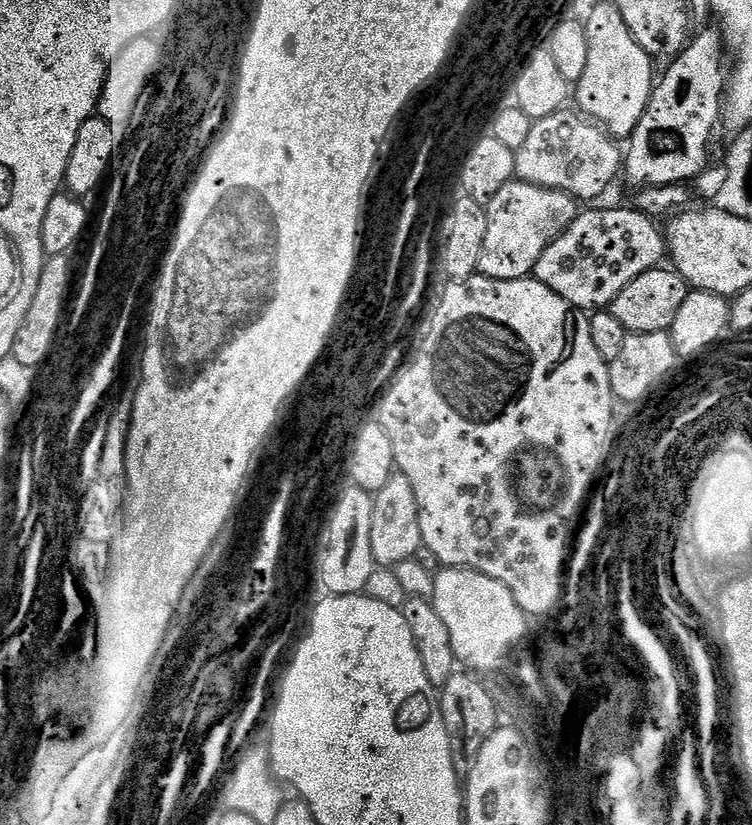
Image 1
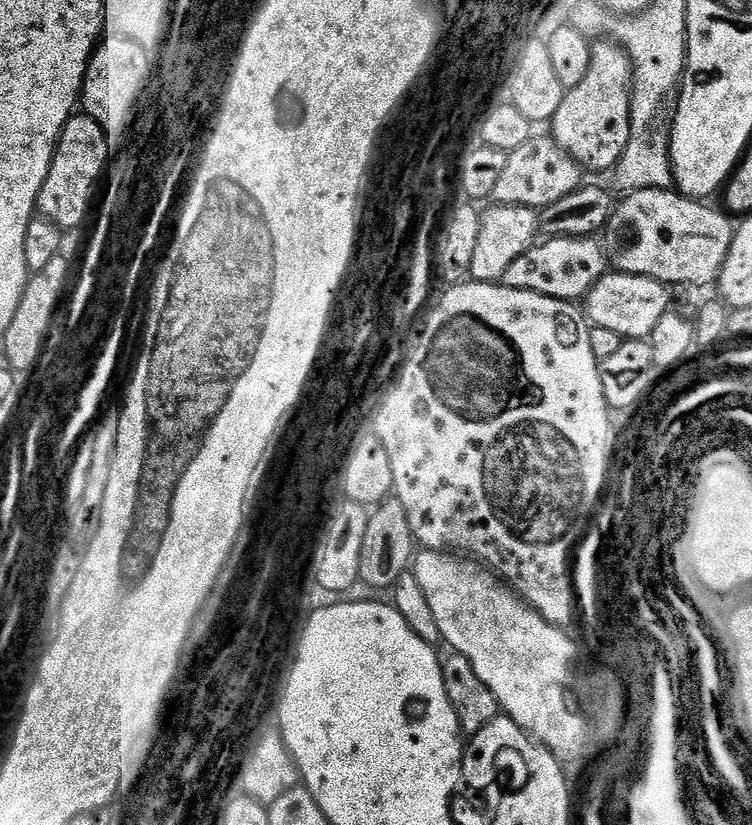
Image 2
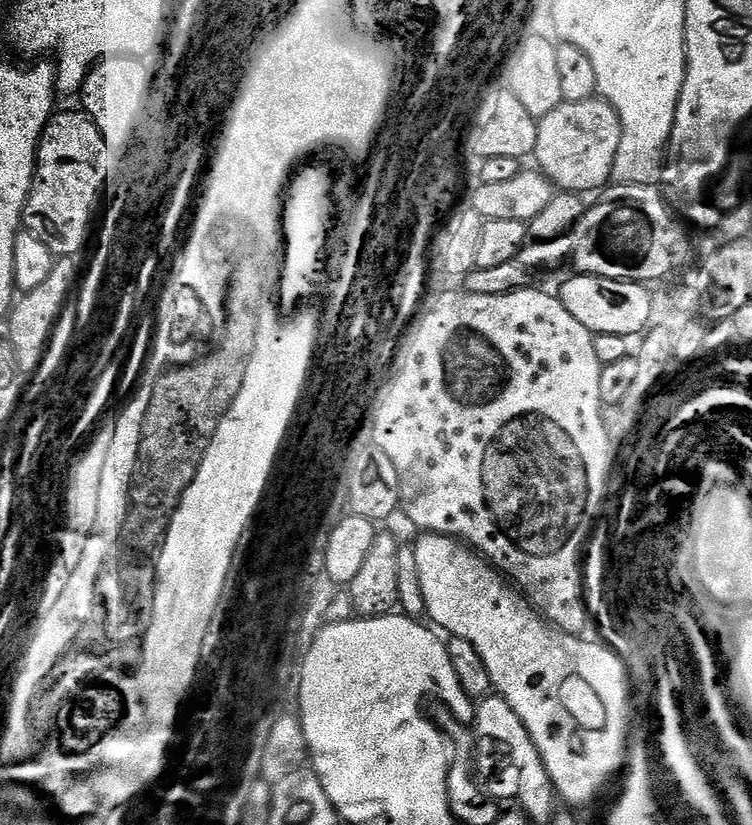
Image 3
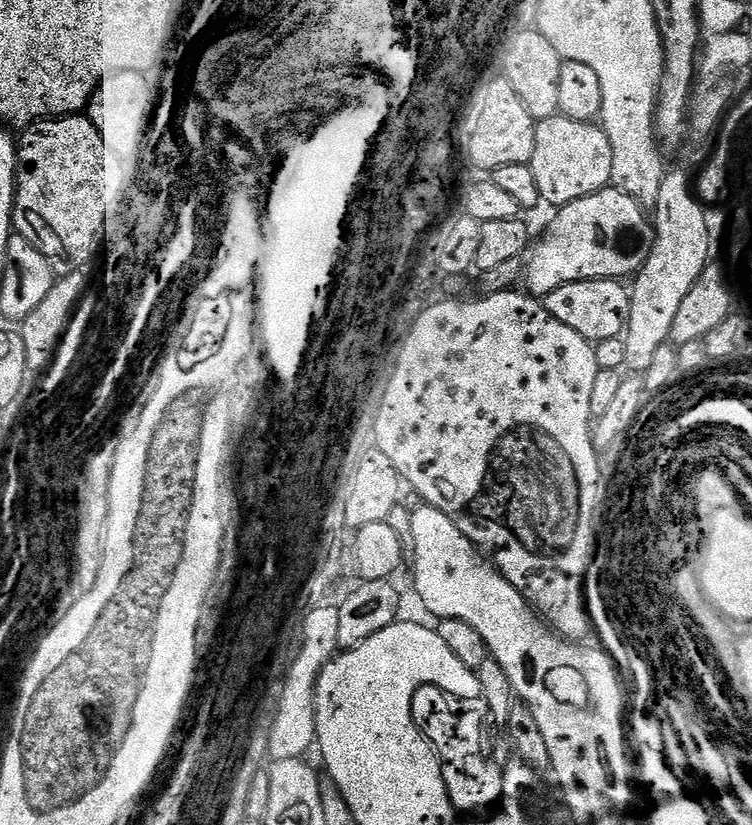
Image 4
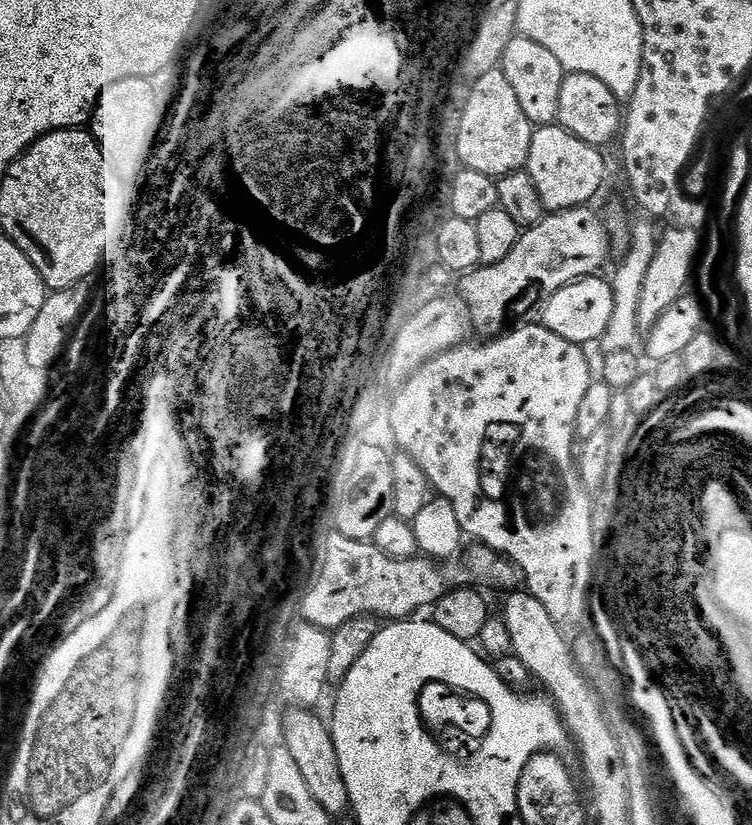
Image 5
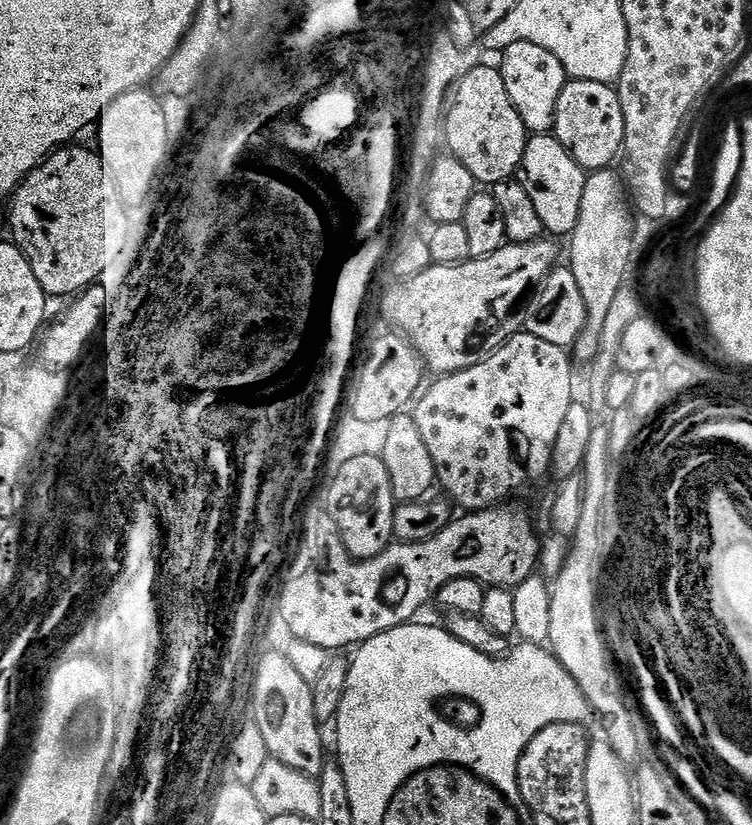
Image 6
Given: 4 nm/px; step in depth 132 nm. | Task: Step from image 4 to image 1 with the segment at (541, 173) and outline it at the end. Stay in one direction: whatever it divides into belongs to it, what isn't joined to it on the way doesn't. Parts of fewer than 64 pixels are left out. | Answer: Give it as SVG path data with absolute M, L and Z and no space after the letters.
M610 2L596 4L584 20L586 30L586 70L574 85L575 107L589 120L600 125L613 138L627 138L642 122L642 114L650 102L654 87L653 57L638 46L626 21Z

